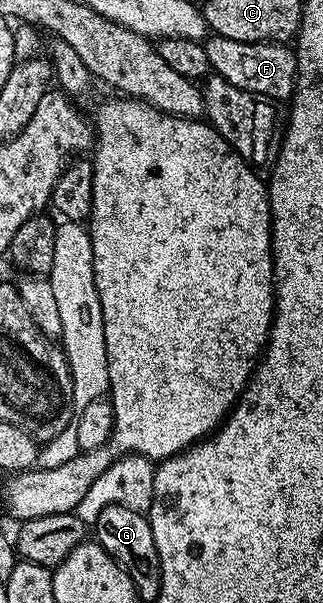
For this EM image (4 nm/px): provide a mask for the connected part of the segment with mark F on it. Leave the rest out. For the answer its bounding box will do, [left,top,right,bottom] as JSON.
[203,35,296,101]

